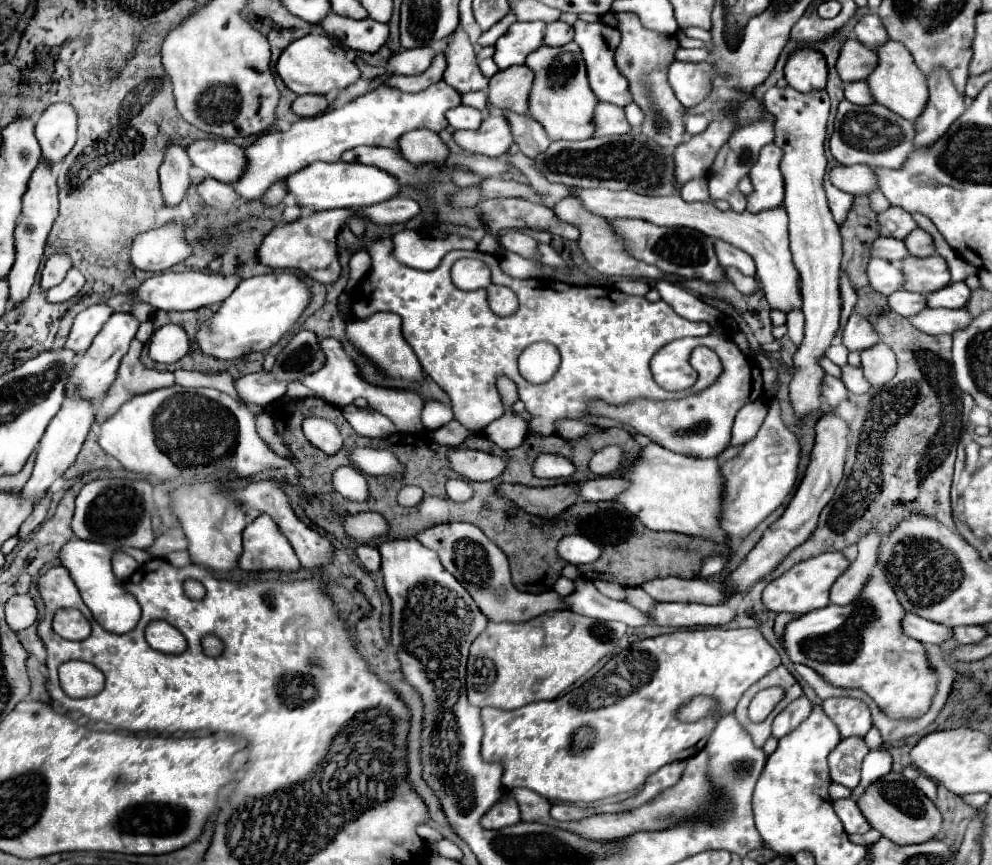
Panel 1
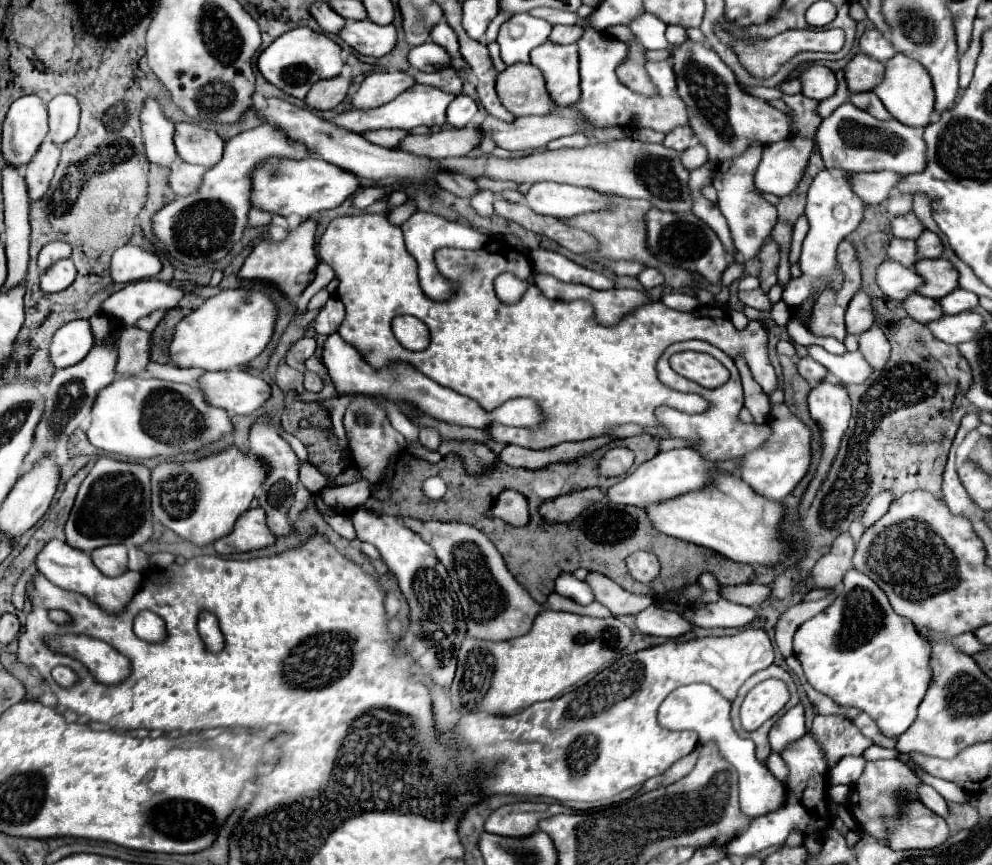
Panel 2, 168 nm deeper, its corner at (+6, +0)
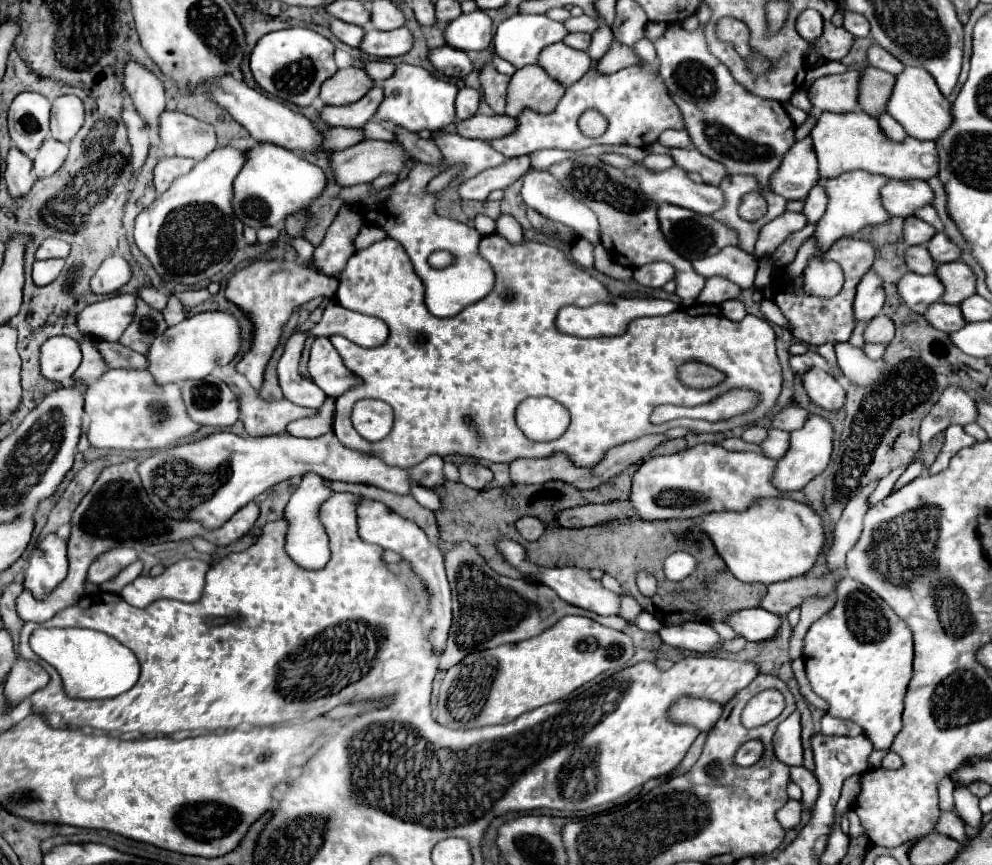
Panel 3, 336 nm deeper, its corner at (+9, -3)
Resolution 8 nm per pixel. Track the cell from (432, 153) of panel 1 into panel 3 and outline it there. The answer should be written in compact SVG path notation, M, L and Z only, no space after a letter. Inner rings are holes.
M330 127L324 133L324 141L322 147L328 151L338 151L338 149L346 149L350 145L356 145L362 139L362 131L360 129L344 129L344 127Z

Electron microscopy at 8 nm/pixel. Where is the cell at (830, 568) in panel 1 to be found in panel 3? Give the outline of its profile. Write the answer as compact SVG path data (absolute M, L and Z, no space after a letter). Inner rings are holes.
M872 481L870 485L860 489L856 495L852 495L840 521L836 523L834 543L826 551L826 559L828 559L828 565L832 571L840 571L844 567L848 549L852 549L852 545L858 541L858 537L862 533L862 521L868 511L868 497L876 489L876 485L878 485L878 481Z

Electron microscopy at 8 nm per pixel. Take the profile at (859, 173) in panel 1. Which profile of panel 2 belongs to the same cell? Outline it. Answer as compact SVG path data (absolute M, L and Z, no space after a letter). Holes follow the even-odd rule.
M853 172L849 176L853 192L865 204L881 204L895 188L901 176L895 172Z

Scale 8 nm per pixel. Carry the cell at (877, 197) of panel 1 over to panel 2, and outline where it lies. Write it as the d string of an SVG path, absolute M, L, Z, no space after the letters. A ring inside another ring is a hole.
M893 194L885 200L885 208L891 216L899 216L899 214L907 214L911 212L911 202L913 198L911 196L905 196L905 194Z

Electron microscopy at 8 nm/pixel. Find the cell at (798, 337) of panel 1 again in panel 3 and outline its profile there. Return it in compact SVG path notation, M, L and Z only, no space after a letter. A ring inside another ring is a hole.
M786 211L784 215L772 219L770 223L766 223L760 229L760 235L758 235L758 241L754 247L755 255L762 257L774 253L774 249L778 249L778 245L784 243L784 239L788 235L802 229L806 223L808 221L806 221L804 213L792 213L792 211Z

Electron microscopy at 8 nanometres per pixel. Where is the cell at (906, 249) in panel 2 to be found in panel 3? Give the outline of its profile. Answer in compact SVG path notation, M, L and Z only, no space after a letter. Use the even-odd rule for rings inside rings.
M926 245L920 247L908 247L906 249L906 259L908 259L908 269L920 275L932 275L936 271L936 261L928 253Z

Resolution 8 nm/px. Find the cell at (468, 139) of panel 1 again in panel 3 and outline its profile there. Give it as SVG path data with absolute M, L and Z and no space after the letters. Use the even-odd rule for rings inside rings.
M360 141L348 149L334 151L328 161L334 183L342 187L370 183L384 171L400 173L402 165L412 167L412 157L388 141Z

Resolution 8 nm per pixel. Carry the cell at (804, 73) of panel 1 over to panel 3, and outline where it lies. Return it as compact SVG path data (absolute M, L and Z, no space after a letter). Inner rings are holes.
M844 71L840 75L826 75L812 83L808 97L814 107L832 113L850 113L858 109L858 87L862 71Z

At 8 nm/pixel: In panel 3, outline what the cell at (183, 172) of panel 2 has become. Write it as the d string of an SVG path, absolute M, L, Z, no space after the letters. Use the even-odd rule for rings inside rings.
M166 157L162 159L156 167L154 167L154 189L156 193L164 193L164 189L168 189L168 185L188 173L192 167L194 167L194 159L186 159L186 157Z

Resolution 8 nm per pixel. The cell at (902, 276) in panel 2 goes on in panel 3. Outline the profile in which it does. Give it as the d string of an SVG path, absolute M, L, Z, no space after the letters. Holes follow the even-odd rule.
M906 273L898 281L898 293L912 311L924 313L930 305L942 301L944 285L936 275Z

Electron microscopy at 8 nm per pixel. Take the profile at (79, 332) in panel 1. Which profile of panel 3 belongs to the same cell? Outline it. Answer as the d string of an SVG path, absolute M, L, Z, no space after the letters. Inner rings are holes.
M64 335L50 337L40 351L40 369L42 375L50 381L64 383L68 381L82 361L80 345Z

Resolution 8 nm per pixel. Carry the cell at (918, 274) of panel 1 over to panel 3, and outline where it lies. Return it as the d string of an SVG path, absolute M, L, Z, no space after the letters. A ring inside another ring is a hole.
M962 261L940 265L936 269L936 275L940 277L940 281L944 281L944 287L946 287L946 293L942 297L944 303L960 305L960 301L964 301L976 293L976 275Z

